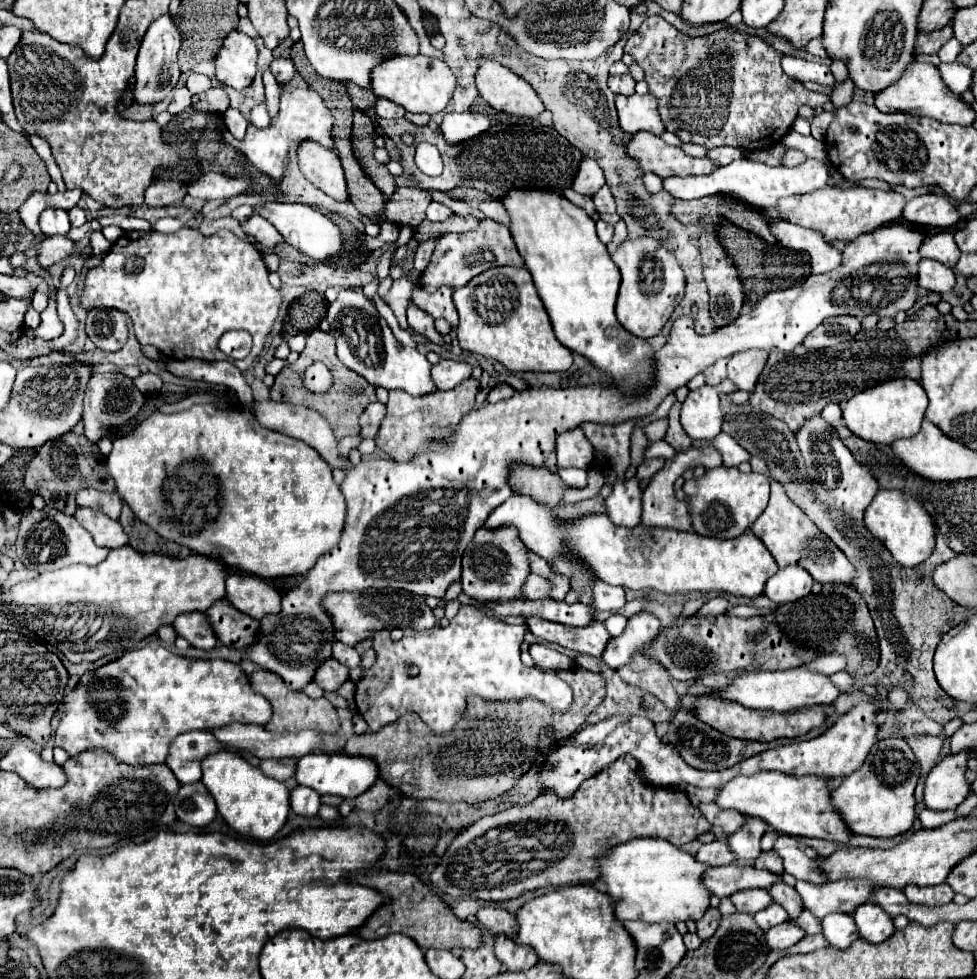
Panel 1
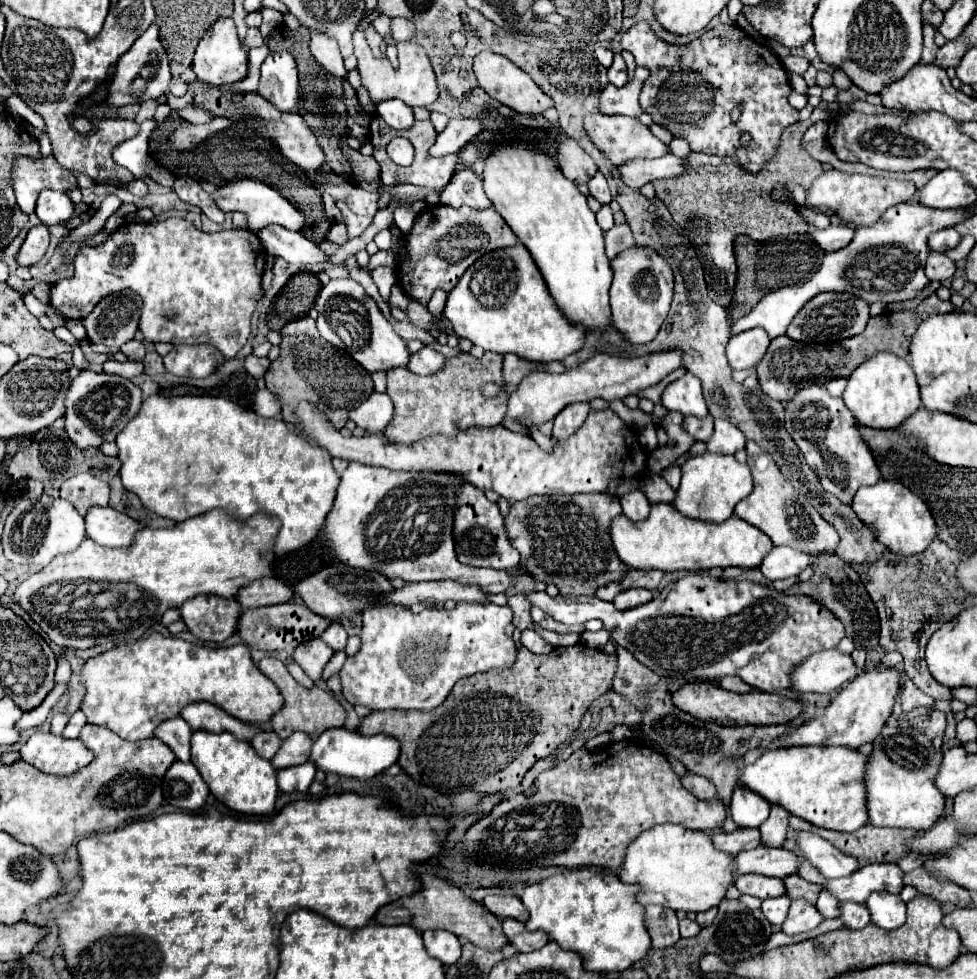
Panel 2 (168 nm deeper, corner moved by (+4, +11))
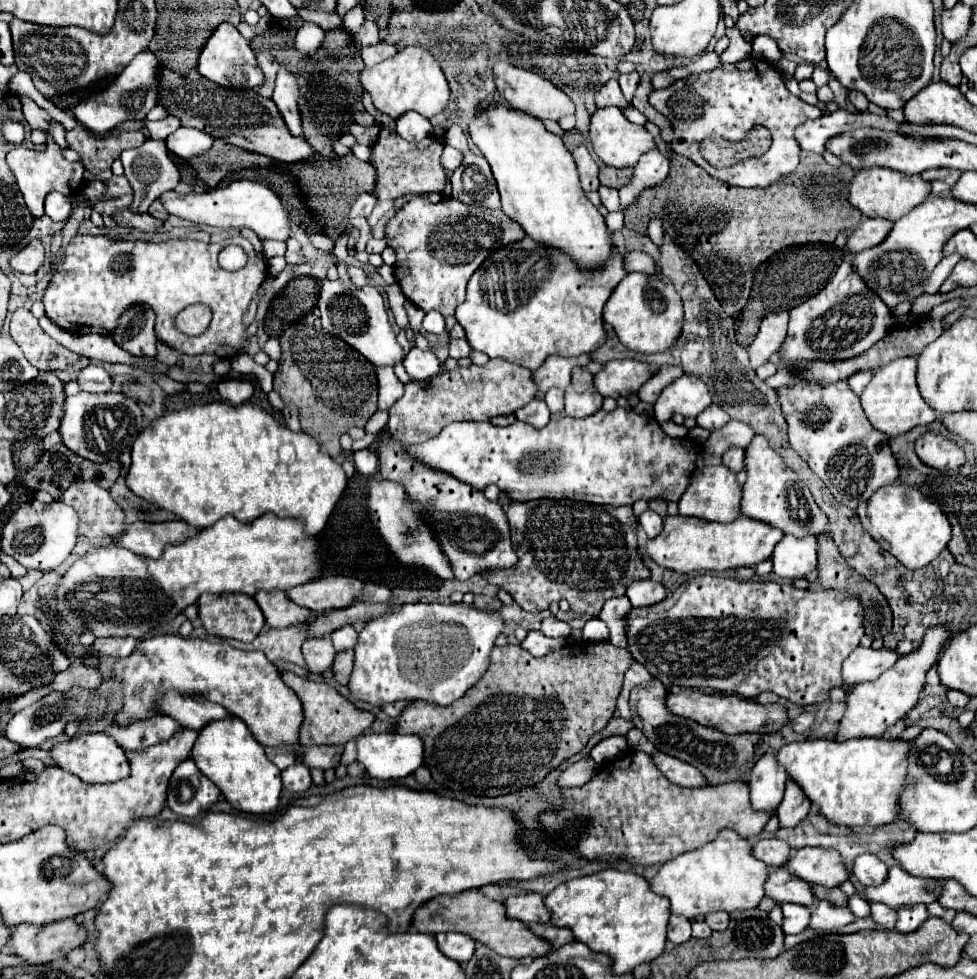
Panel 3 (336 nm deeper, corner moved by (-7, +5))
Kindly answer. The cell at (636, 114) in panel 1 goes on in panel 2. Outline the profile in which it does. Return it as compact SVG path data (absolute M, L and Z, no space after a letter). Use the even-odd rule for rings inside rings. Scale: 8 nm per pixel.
M632 80L622 88L606 84L606 88L600 92L598 110L604 114L622 114L622 116L638 118L642 114L642 108L638 104L640 90L642 90L640 80Z

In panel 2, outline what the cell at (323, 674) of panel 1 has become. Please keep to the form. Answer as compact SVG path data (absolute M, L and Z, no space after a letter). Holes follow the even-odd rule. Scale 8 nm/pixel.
M312 638L294 650L294 662L298 662L312 680L318 680L332 654L334 650L328 648L328 644L324 644L320 638Z

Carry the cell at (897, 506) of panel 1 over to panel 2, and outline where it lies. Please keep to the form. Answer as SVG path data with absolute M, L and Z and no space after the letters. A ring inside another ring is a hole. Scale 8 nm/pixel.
M880 480L874 486L862 486L852 500L852 510L864 524L868 524L868 528L872 528L874 536L894 554L920 554L936 538L936 524L928 506L900 482Z

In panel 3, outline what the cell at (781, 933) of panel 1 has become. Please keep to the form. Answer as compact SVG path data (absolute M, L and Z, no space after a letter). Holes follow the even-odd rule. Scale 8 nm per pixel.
M821 900L821 902L813 904L813 908L811 908L809 928L813 928L813 930L837 930L841 926L847 926L853 920L855 920L855 916L849 912L849 908L831 906L831 902Z

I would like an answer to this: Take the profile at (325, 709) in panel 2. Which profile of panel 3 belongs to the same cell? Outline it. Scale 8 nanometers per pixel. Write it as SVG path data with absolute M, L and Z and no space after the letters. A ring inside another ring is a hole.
M283 670L281 678L299 696L303 704L303 724L299 732L299 746L303 750L313 744L341 744L343 746L349 740L355 740L359 734L363 734L365 728L369 728L375 720L373 714L355 708L347 698L343 698L333 686L325 682L313 682L313 680L299 678L291 670Z

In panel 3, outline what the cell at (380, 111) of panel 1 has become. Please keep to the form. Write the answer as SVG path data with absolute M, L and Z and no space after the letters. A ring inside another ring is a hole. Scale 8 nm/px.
M405 112L395 120L397 134L407 142L419 142L431 134L431 122L417 112Z

